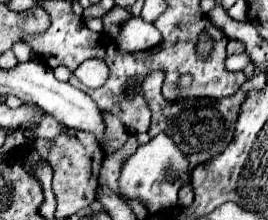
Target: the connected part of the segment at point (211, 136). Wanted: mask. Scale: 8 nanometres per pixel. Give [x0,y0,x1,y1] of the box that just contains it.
[142,70,246,168]

